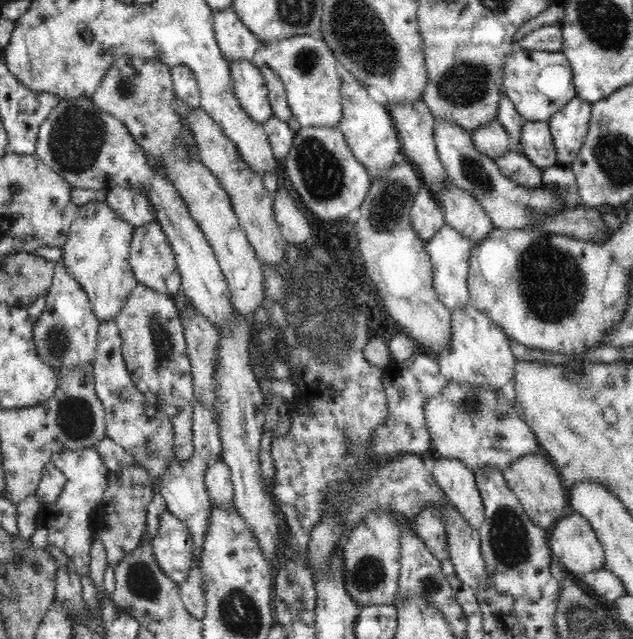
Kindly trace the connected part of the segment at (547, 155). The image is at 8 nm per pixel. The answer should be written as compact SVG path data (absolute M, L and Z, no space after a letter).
M524 121L521 128L523 153L542 170L557 164L556 147L549 121Z

